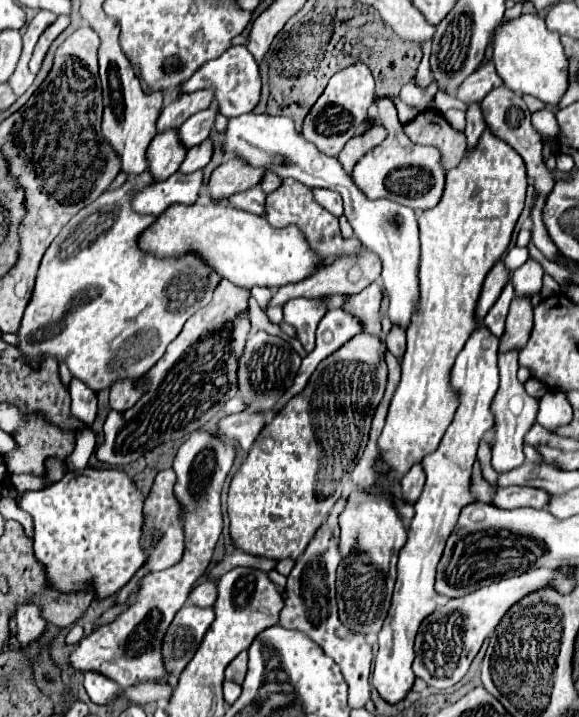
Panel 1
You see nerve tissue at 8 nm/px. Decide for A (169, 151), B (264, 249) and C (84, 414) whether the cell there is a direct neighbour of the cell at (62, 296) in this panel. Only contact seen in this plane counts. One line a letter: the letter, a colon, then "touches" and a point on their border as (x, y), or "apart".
A: touches (152, 175)
B: touches (176, 256)
C: touches (85, 384)

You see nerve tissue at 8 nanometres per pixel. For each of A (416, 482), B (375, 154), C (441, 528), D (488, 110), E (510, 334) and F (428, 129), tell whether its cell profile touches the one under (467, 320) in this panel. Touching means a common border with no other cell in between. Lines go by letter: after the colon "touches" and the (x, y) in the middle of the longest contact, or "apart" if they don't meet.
A: touches (409, 469)
B: touches (441, 195)
C: touches (453, 390)
D: touches (512, 149)
E: apart
F: touches (458, 164)

